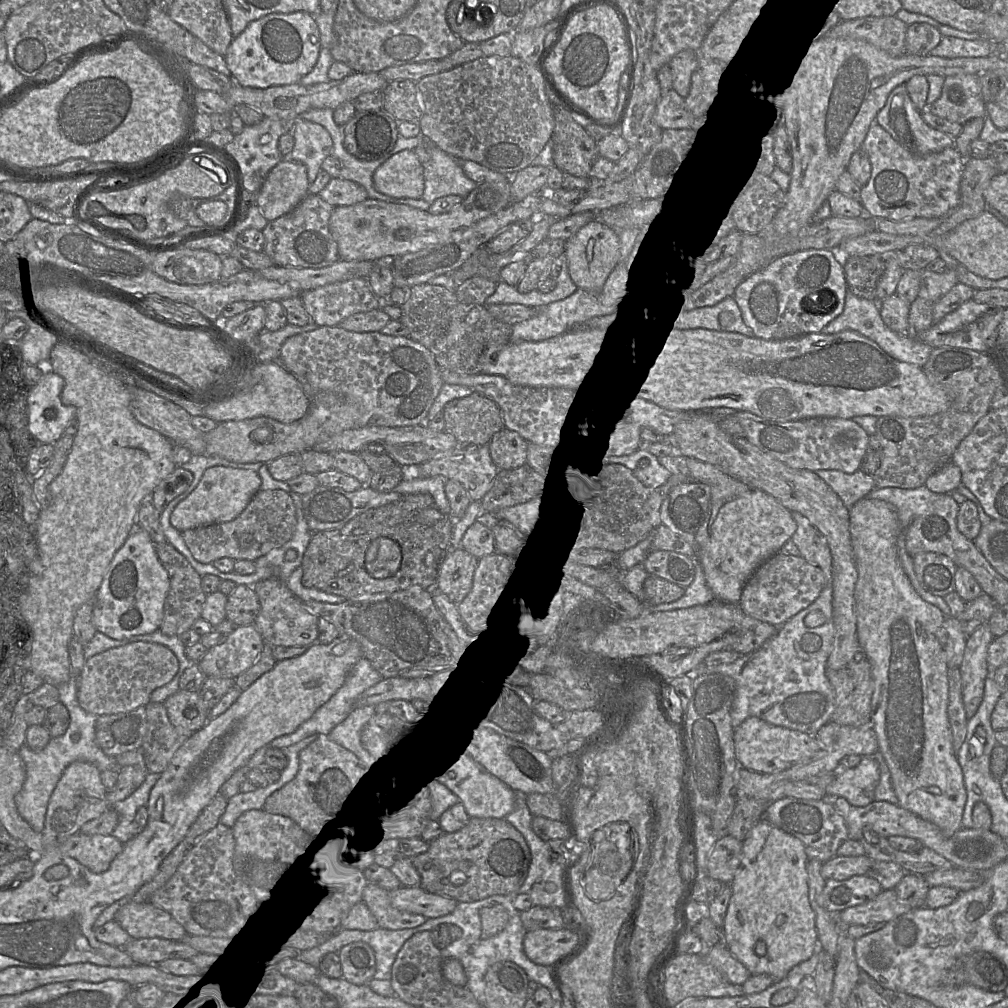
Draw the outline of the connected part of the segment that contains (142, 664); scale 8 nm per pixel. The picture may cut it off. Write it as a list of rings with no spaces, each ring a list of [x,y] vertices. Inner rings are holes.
[[[132,642],[87,659],[77,677],[77,699],[88,713],[111,715],[132,711],[150,702],[152,692],[169,683],[179,670],[176,655],[153,642]]]

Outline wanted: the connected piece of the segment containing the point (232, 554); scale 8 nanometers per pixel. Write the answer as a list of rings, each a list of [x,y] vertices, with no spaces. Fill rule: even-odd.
[[[259,490],[235,519],[180,531],[193,557],[203,564],[219,558],[255,561],[286,544],[296,529],[295,506],[283,490]]]

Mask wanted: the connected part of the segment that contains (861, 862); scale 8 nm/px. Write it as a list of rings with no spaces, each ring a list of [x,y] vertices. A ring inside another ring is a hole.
[[[867,855],[834,856],[822,864],[824,880],[846,880],[856,875],[866,875],[874,861]]]

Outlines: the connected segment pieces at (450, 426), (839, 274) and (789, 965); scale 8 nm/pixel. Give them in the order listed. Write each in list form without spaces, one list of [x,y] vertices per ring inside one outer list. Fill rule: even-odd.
[[[478,392],[448,402],[442,410],[445,430],[452,434],[460,445],[488,444],[492,436],[504,428],[499,406],[490,398]]]
[[[808,249],[779,256],[765,268],[755,271],[736,287],[733,298],[740,308],[744,323],[752,329],[755,337],[783,340],[809,333],[820,333],[843,312],[847,290],[843,266],[835,259],[832,250]],[[815,293],[821,294],[822,305],[809,308],[811,302],[806,303],[804,300]]]
[[[761,819],[750,830],[746,838],[742,841],[742,844],[740,865],[730,883],[732,895],[725,915],[724,925],[721,929],[722,942],[727,946],[733,956],[748,969],[751,975],[766,974],[772,977],[775,983],[784,979],[794,966],[809,959],[816,949],[819,948],[818,934],[816,930],[816,916],[809,901],[808,875],[806,869],[808,857],[802,841],[774,826],[766,819]]]

